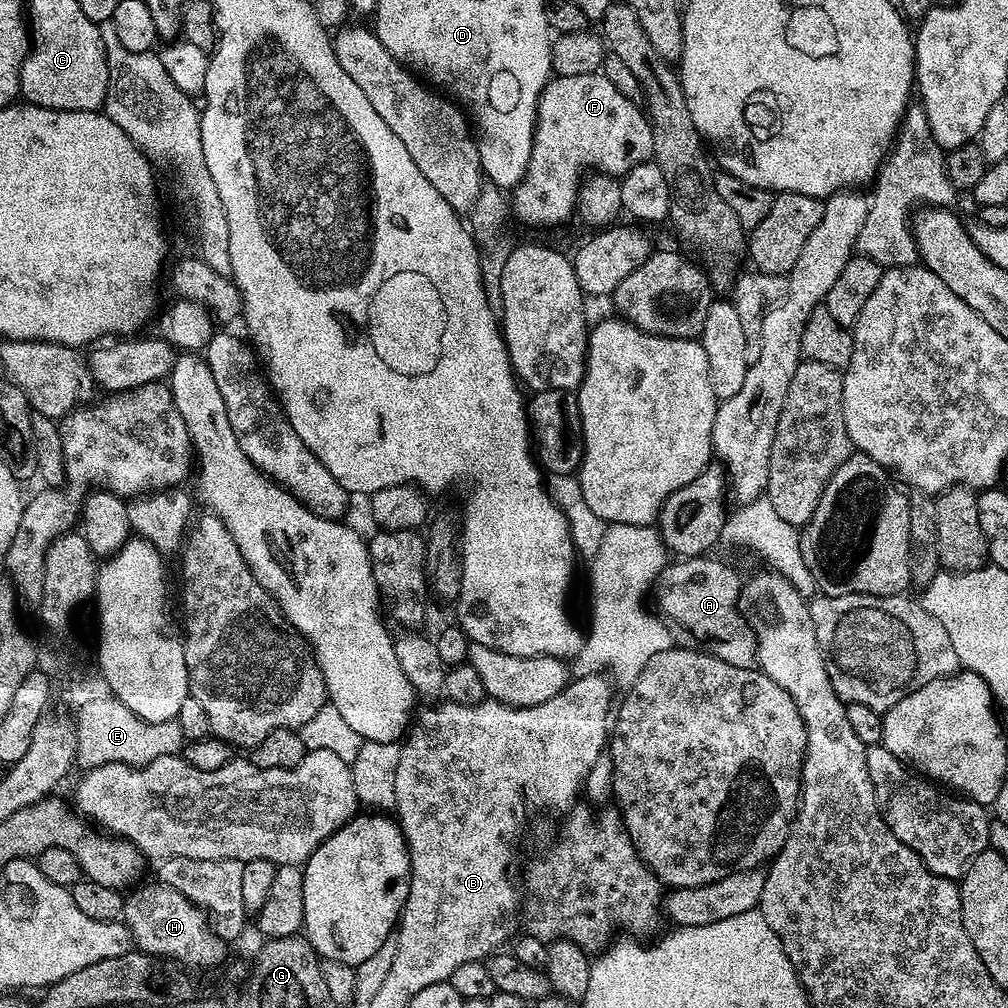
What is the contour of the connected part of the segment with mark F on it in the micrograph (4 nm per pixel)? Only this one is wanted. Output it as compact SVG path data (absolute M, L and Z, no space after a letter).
M600 72L549 79L536 107L536 133L530 152L530 166L526 166L526 174L510 192L511 211L515 219L517 216L524 226L528 226L532 220L540 220L540 216L575 213L580 198L580 185L589 170L619 177L622 172L620 148L624 148L624 156L628 162L644 162L652 156L653 146L652 125L649 124L641 105L626 98L626 94L622 94L622 90L618 90L618 86L614 86L614 82L610 82Z

